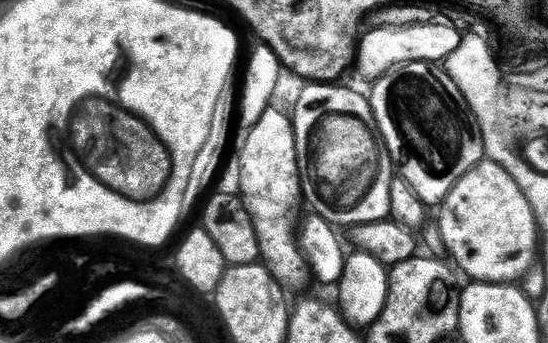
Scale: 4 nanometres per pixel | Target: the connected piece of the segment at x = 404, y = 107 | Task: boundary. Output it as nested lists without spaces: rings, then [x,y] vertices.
[[[415,63],[411,69],[394,70],[391,78],[389,75],[379,76],[372,84],[373,92],[367,95],[373,110],[373,123],[381,136],[381,142],[399,168],[400,178],[405,179],[407,185],[411,185],[411,189],[415,189],[415,193],[427,205],[444,203],[459,180],[487,159],[481,126],[477,124],[469,102],[452,77],[442,72],[440,75],[437,70],[431,63]]]

